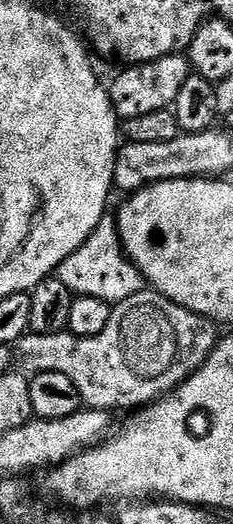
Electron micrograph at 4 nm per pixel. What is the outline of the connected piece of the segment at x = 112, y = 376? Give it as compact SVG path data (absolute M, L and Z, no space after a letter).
M145 288L130 296L130 300L115 303L110 324L93 338L79 338L67 332L25 334L18 343L18 362L32 374L62 372L78 388L85 407L126 412L163 398L181 386L216 347L216 330L217 323L209 318Z

